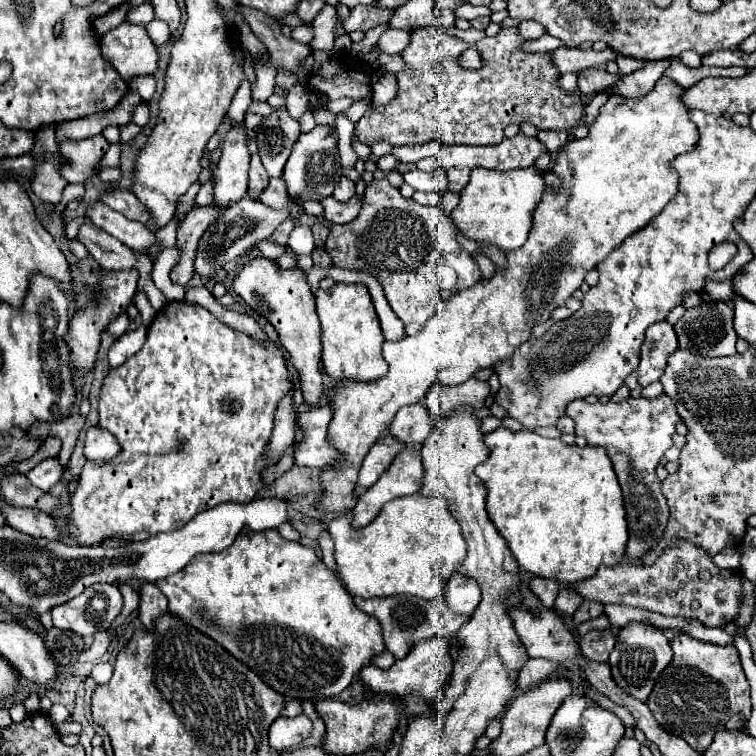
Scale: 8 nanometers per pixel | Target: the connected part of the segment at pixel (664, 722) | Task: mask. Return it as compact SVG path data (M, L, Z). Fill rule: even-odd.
M677 635L671 641L671 649L673 661L659 675L647 707L665 731L681 735L697 753L703 753L715 733L723 731L733 715L743 715L745 723L749 721L749 683L735 647L711 645L689 635Z

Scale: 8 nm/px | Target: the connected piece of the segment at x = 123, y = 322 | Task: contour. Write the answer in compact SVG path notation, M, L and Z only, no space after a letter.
M119 315L113 323L109 323L107 333L113 335L113 337L121 337L127 331L127 327L129 327L129 317L127 315Z

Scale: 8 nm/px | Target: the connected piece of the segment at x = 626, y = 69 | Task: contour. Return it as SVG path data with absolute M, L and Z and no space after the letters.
M617 55L615 61L617 61L617 65L619 65L619 73L623 73L623 75L633 73L635 69L643 67L643 61L641 61L641 59L629 59L629 57L625 57L625 55Z

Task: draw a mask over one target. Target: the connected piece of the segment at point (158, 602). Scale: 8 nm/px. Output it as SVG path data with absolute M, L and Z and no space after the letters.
M151 583L141 585L139 589L141 603L139 603L139 617L147 629L153 627L153 619L157 619L163 611L167 611L165 595Z

